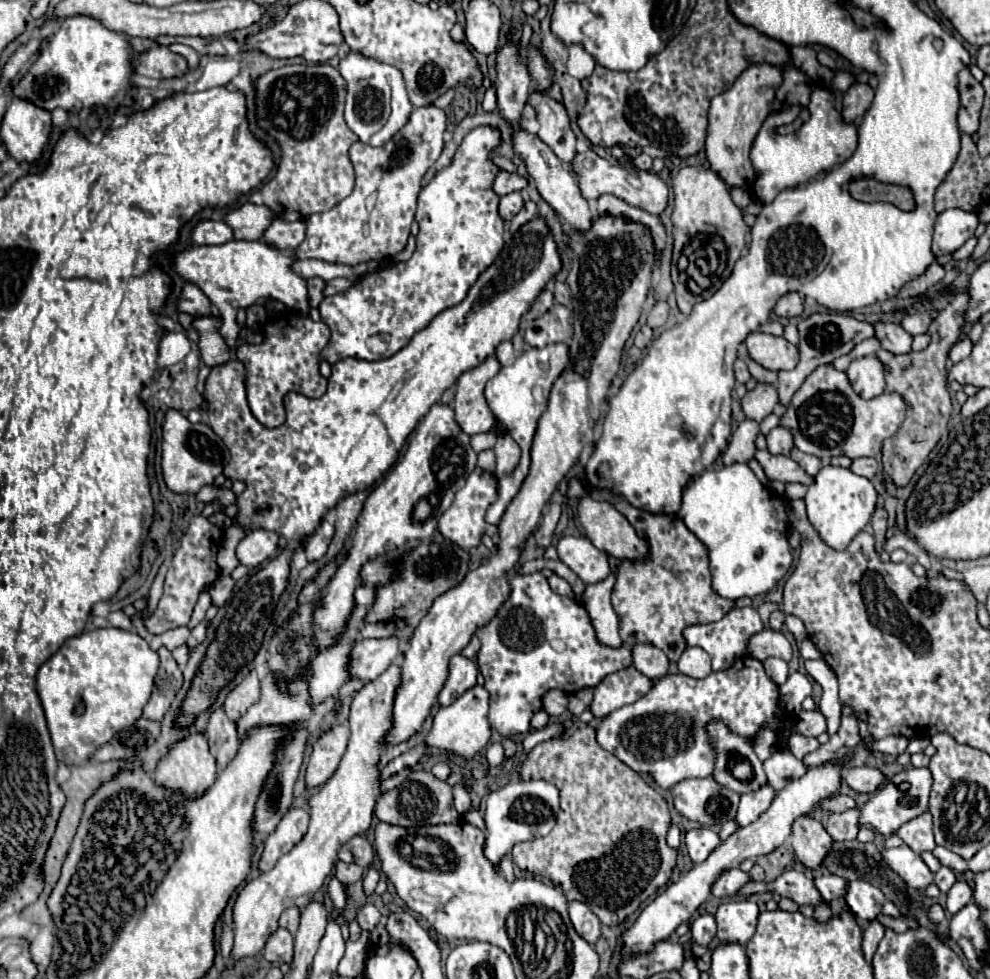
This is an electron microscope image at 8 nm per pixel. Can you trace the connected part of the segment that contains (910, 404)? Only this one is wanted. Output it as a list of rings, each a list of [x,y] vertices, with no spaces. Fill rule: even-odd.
[[[968,288],[960,290],[956,298],[940,312],[930,324],[928,334],[932,342],[926,350],[914,352],[912,356],[894,356],[886,366],[886,392],[898,392],[906,402],[906,418],[900,430],[882,442],[882,468],[894,480],[896,486],[904,488],[910,484],[916,470],[928,460],[928,454],[938,444],[942,432],[952,414],[952,400],[946,388],[946,360],[950,350],[960,342],[964,328],[964,314],[968,310]]]

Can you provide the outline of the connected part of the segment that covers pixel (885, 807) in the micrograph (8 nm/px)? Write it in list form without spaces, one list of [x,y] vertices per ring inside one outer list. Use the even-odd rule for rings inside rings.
[[[914,766],[904,768],[900,774],[892,776],[882,788],[878,788],[876,794],[864,804],[864,810],[862,810],[859,820],[860,827],[870,824],[882,836],[894,834],[904,822],[910,822],[912,818],[918,818],[920,814],[928,812],[930,788],[932,788],[932,774],[928,768],[914,768]],[[902,784],[908,784],[908,788],[902,790],[900,788]]]

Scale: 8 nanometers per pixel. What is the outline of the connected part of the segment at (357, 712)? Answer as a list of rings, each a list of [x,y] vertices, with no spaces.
[[[390,666],[376,680],[368,682],[352,700],[350,706],[350,742],[336,774],[310,798],[310,826],[304,838],[284,854],[270,872],[248,882],[236,898],[234,906],[234,958],[254,956],[268,942],[268,934],[278,930],[280,914],[290,906],[306,906],[322,888],[326,876],[338,860],[338,850],[354,836],[364,834],[372,824],[376,798],[382,794],[382,770],[378,766],[386,746],[386,736],[392,730],[392,702],[400,688],[400,666]]]

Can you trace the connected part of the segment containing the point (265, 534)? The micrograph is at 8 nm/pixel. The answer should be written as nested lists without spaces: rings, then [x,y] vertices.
[[[252,530],[246,534],[246,538],[238,544],[238,560],[244,566],[258,568],[262,562],[272,558],[278,552],[278,540],[280,536],[270,530]]]

